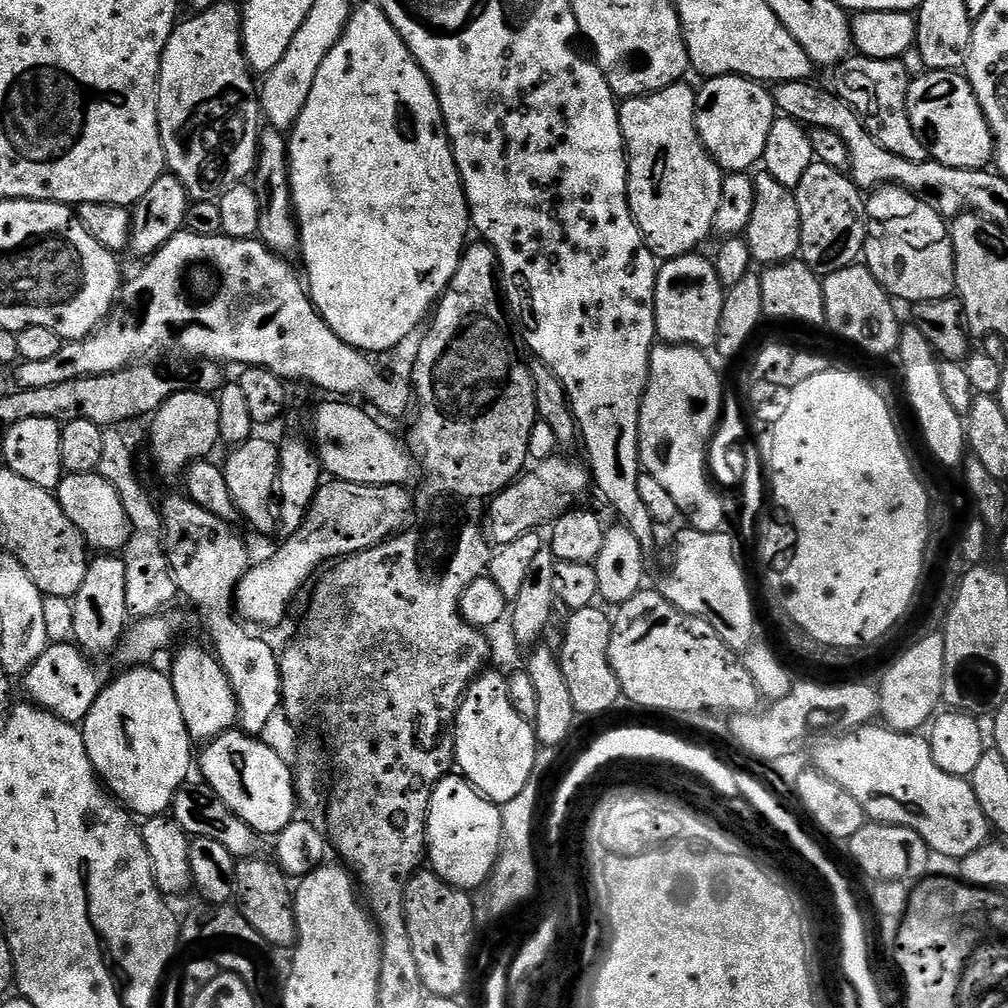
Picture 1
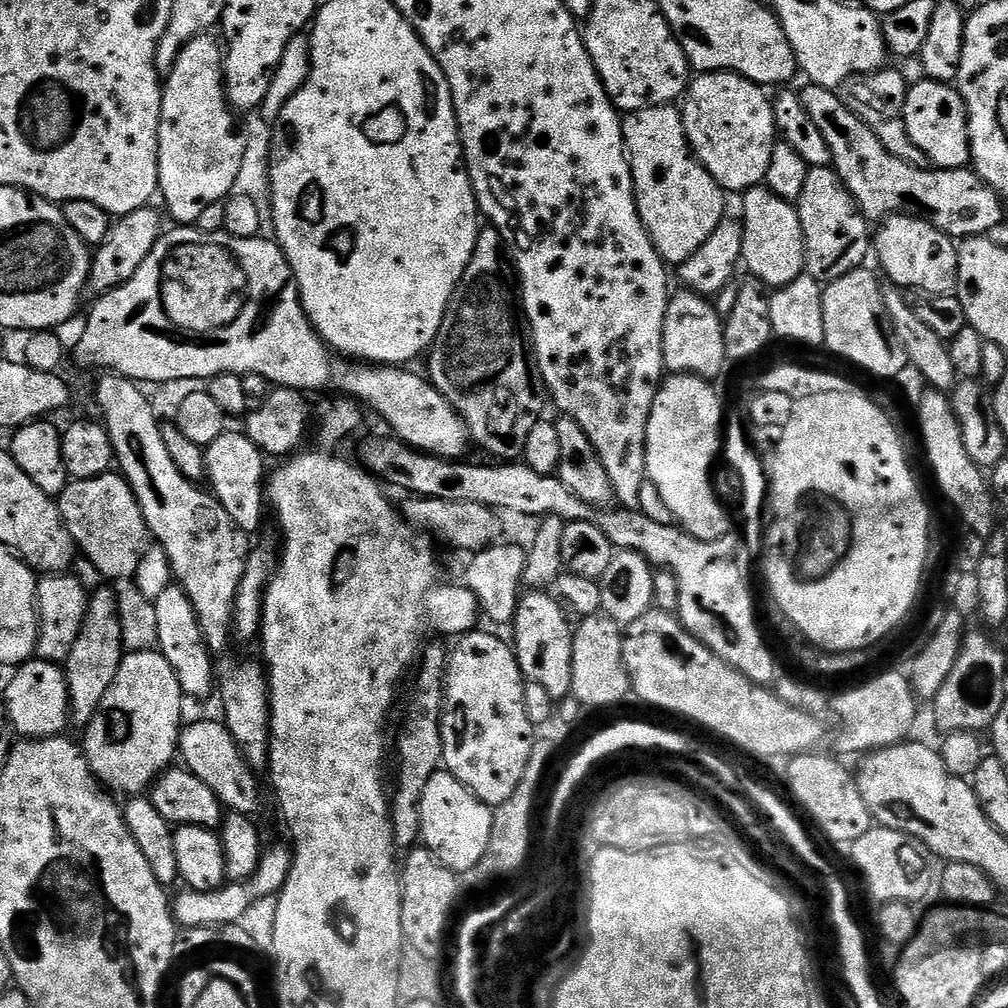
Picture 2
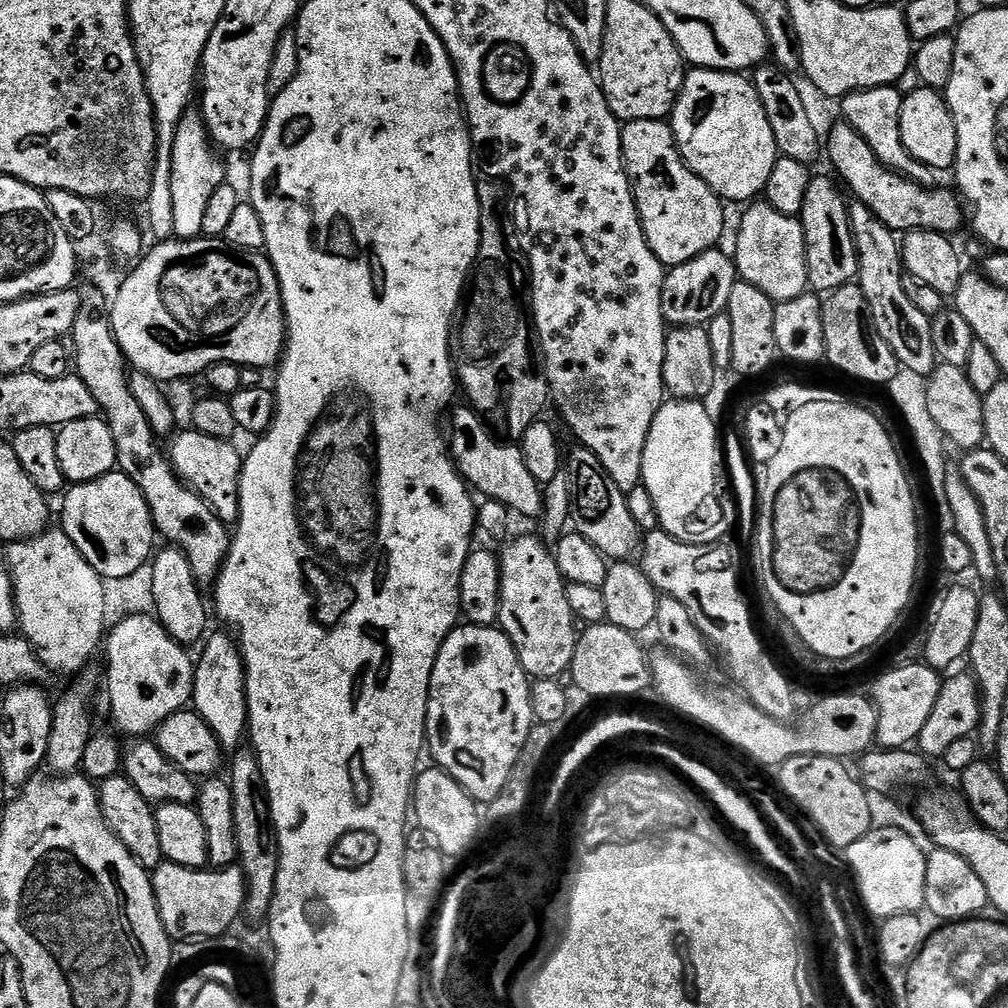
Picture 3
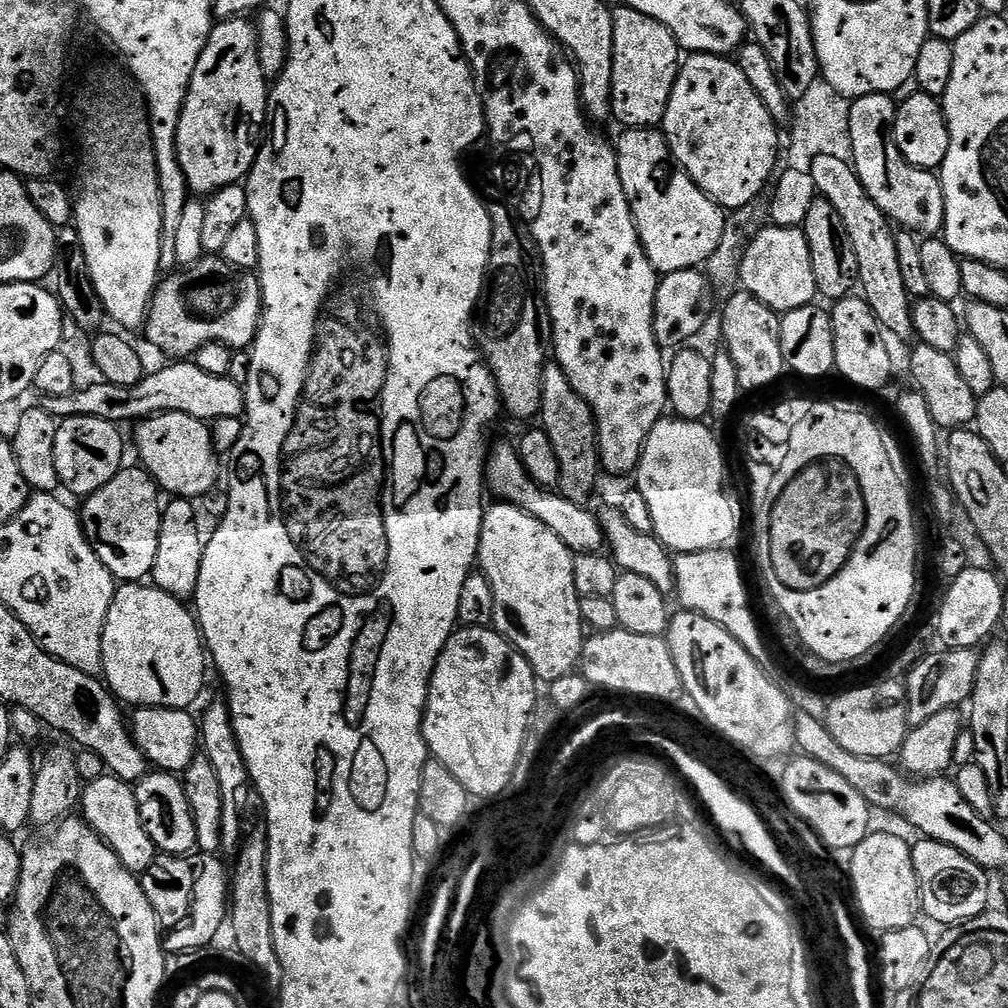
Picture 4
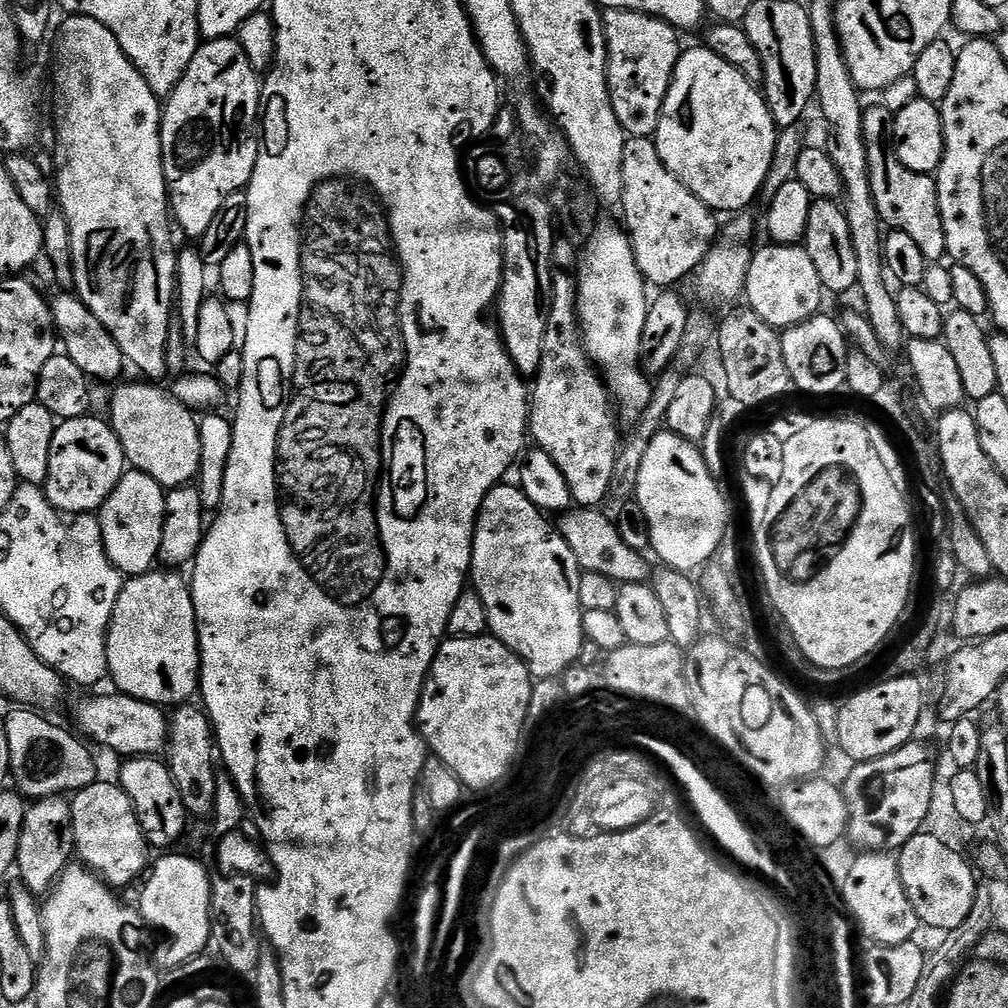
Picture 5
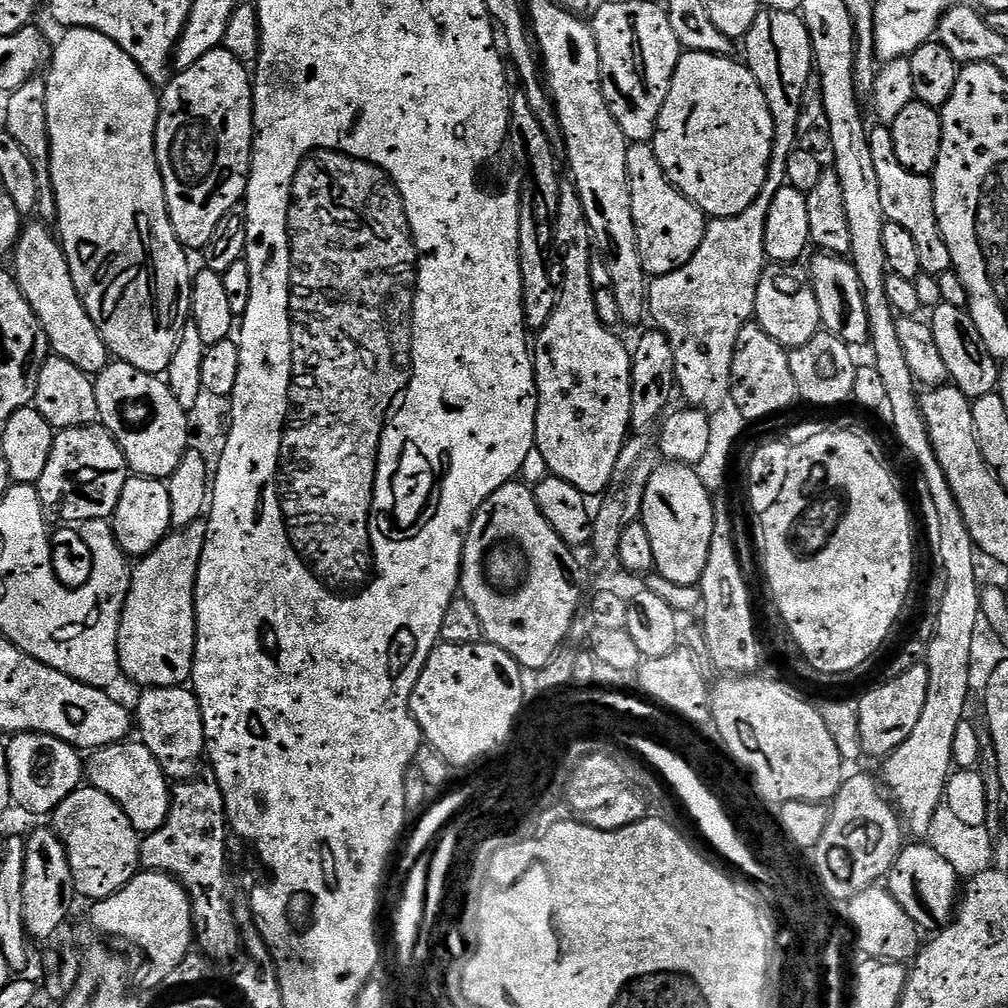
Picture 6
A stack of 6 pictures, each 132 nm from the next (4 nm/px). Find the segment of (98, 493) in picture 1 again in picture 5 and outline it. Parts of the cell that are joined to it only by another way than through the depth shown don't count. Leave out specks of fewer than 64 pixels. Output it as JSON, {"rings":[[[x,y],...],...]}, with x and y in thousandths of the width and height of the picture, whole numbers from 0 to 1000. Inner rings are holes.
{"rings":[[[134,466],[124,467],[123,473],[113,482],[109,494],[97,509],[101,522],[101,538],[109,558],[124,572],[139,571],[152,566],[161,542],[163,521],[163,493],[165,485],[149,470]]]}

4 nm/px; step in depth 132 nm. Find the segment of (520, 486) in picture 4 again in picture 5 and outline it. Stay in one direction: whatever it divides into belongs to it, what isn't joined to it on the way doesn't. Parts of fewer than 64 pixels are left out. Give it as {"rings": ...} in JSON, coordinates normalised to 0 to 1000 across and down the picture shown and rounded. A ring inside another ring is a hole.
{"rings":[[[568,503],[559,509],[554,516],[554,527],[560,531],[560,537],[569,546],[569,554],[573,554],[573,562],[581,567],[597,569],[610,575],[612,580],[637,579],[644,574],[643,552],[629,546],[617,538],[617,530],[613,530],[611,517],[605,511],[598,512],[598,507],[589,504]]]}

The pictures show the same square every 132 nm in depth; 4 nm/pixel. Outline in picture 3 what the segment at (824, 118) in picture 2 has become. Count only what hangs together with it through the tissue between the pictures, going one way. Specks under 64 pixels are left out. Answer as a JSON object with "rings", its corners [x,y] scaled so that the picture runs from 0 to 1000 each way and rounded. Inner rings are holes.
{"rings":[[[832,121],[819,131],[819,159],[829,166],[828,174],[835,180],[848,197],[858,202],[884,230],[900,232],[902,230],[935,230],[945,232],[952,225],[957,225],[958,210],[954,198],[947,189],[939,190],[934,185],[916,187],[906,179],[900,179],[890,171],[878,167],[875,161],[863,149],[863,145],[845,128],[840,121]]]}

